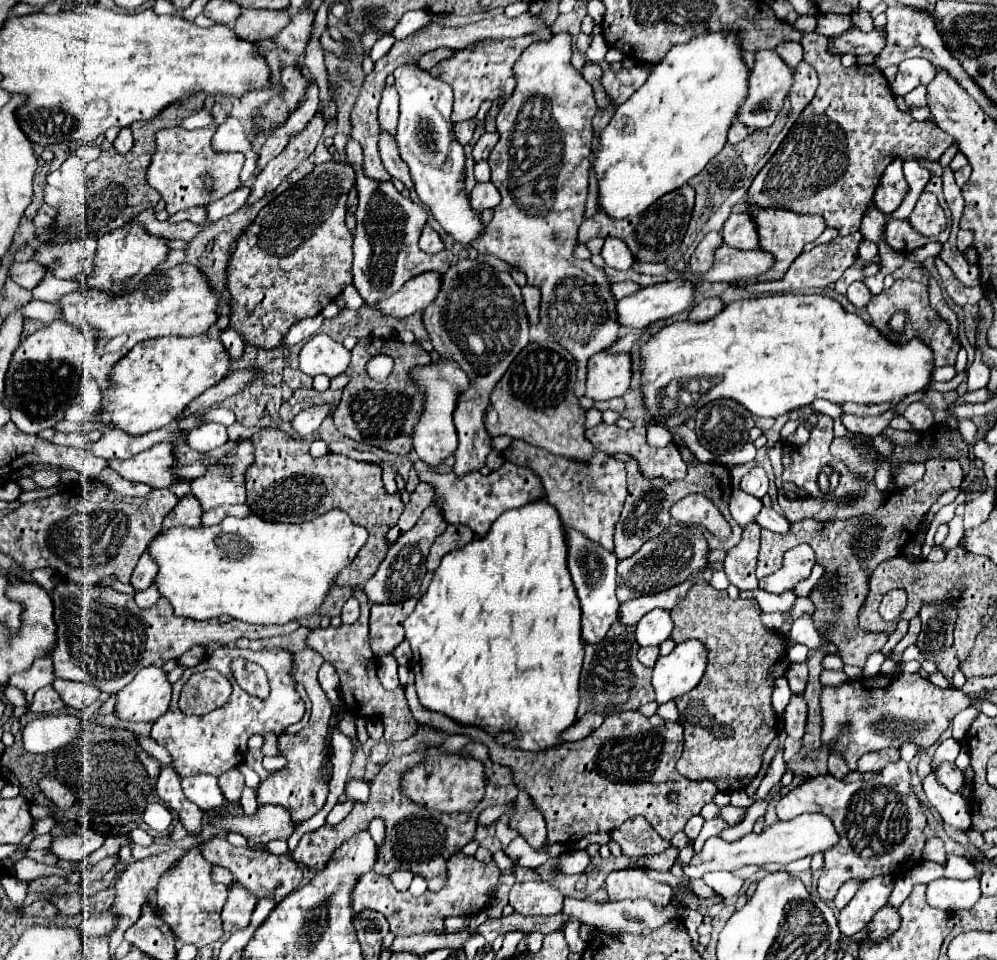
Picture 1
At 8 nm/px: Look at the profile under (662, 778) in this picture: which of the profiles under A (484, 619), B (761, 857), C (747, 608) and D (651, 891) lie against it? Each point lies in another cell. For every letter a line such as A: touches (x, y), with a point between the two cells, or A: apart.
A: touches (449, 717)
B: apart
C: touches (681, 755)
D: apart

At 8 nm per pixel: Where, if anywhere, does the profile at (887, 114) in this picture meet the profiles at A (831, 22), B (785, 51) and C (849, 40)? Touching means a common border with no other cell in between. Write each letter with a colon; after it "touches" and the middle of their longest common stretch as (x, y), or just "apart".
A: touches (821, 34)
B: touches (802, 49)
C: touches (829, 51)

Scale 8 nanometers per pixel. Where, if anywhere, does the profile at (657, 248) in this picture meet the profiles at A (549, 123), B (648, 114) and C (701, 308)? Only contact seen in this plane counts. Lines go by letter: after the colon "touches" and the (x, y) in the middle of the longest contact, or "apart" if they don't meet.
A: touches (578, 230)
B: touches (643, 211)
C: apart

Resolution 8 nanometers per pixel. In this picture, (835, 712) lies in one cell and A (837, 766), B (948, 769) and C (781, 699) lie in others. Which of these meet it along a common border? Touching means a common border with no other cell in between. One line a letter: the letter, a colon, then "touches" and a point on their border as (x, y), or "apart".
A: touches (842, 758)
B: apart
C: apart

